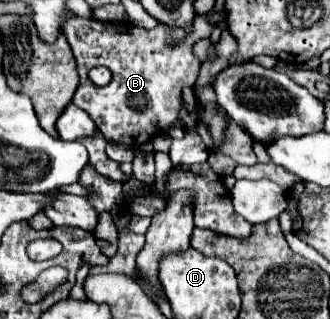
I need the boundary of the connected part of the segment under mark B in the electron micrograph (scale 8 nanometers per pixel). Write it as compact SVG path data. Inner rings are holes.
M75 16L75 20L69 20L63 28L81 76L73 104L91 116L107 141L121 142L129 147L138 146L151 142L153 136L167 132L171 126L193 128L205 142L207 150L225 154L237 164L255 164L257 158L251 156L253 138L243 128L225 116L227 128L223 130L223 140L221 144L215 144L209 126L205 126L197 110L197 100L191 86L199 76L201 62L193 54L193 46L199 38L211 36L211 30L211 18L205 16L193 18L191 32L185 28L169 28L165 24L145 30L133 26L131 22L99 22ZM93 66L107 66L113 72L113 80L107 86L95 86L87 74Z

